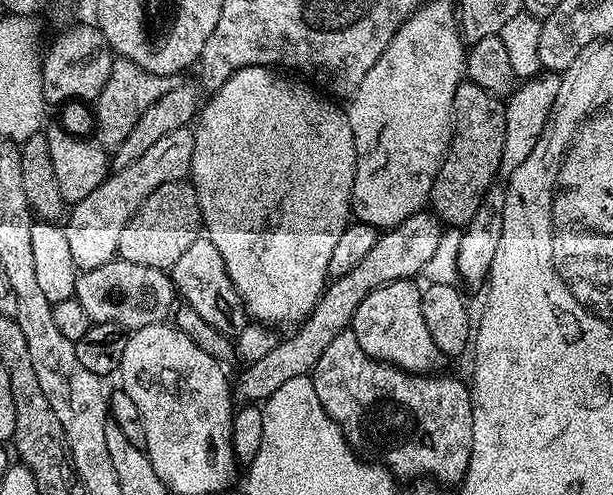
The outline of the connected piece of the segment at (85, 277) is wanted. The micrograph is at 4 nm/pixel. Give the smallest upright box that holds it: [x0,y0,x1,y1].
[75,259,178,331]

